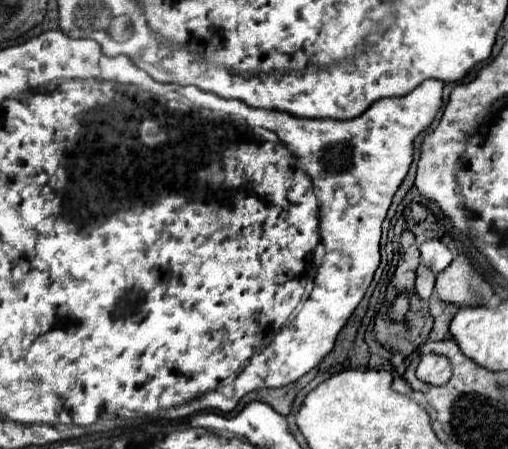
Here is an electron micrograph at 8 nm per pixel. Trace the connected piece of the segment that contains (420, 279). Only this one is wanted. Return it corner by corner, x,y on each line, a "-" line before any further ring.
420,265
418,267
418,277
416,277
416,295
422,301
430,299
432,291
434,291
434,281
436,281
436,275
432,271
428,271
428,267

